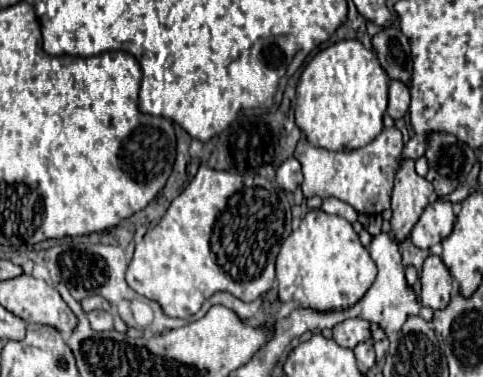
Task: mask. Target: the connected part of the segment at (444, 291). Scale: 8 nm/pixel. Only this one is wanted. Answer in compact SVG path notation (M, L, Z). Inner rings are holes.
M428 256L422 268L422 294L420 302L424 308L444 310L450 304L452 294L452 276L440 256Z

